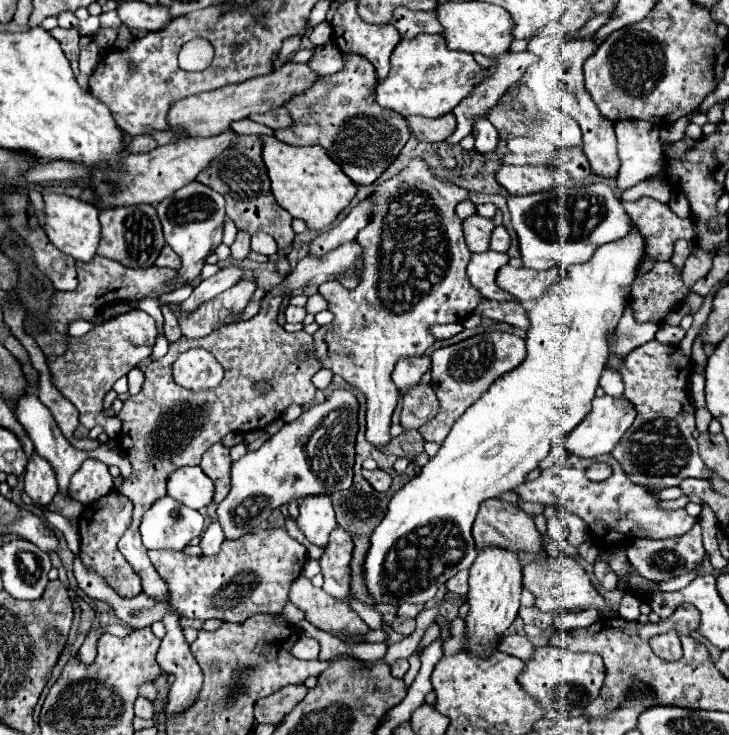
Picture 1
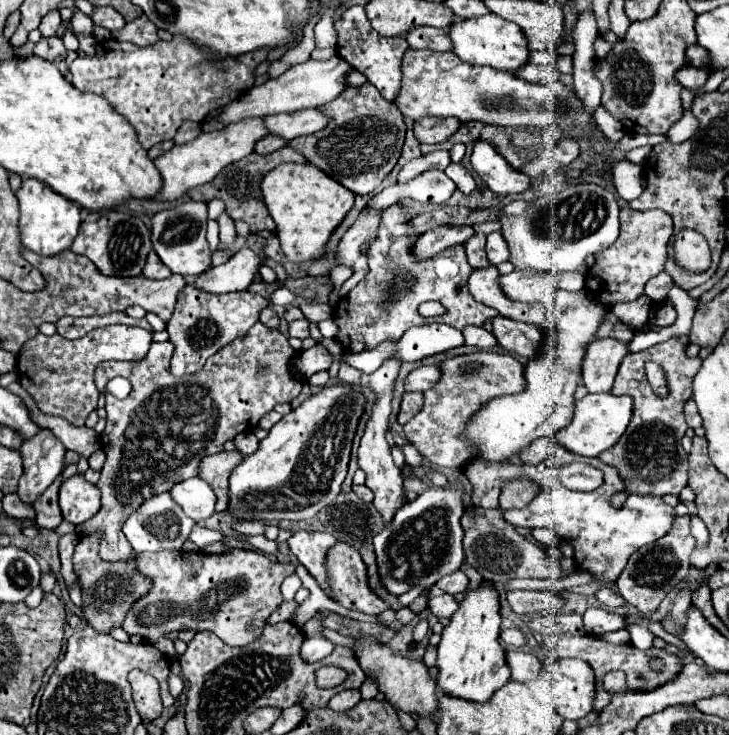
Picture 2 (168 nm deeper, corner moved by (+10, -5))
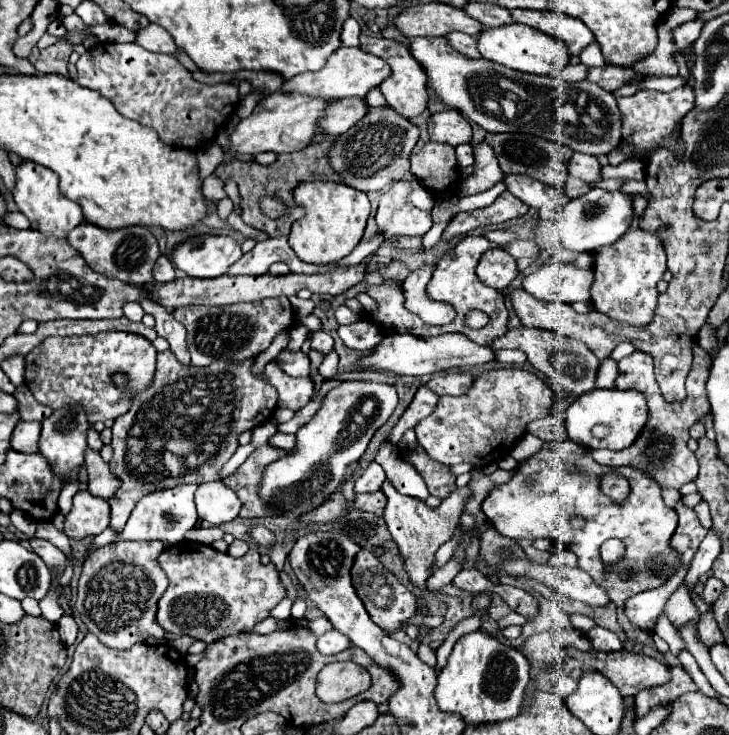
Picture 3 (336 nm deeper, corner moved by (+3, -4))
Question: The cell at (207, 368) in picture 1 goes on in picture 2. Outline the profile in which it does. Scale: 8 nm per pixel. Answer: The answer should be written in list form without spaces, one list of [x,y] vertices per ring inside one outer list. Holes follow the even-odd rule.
[[[188,284],[186,290],[182,290],[182,294],[178,296],[176,308],[166,326],[169,340],[176,346],[174,356],[170,360],[170,374],[176,378],[198,374],[206,358],[228,342],[226,334],[230,334],[230,340],[246,334],[250,326],[258,322],[258,312],[266,306],[268,300],[252,290],[230,294],[202,294],[202,290],[196,290],[194,284]]]

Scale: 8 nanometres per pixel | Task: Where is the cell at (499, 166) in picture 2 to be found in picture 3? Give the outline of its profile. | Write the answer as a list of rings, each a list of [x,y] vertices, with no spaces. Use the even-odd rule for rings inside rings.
[[[507,175],[505,183],[507,183],[507,191],[511,191],[525,205],[537,209],[539,217],[547,221],[557,219],[561,209],[569,203],[563,191],[557,191],[549,185],[541,185],[541,181],[525,175]]]

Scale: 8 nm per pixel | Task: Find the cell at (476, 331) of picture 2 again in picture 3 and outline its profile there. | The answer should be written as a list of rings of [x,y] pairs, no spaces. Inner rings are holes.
[[[503,349],[503,351],[495,351],[495,353],[497,353],[497,359],[501,363],[507,363],[507,365],[523,365],[523,363],[527,363],[527,357],[521,351]]]

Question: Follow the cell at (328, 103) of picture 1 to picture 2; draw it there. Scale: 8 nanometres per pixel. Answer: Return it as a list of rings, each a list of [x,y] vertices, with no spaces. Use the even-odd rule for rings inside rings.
[[[366,82],[360,88],[348,86],[338,94],[338,98],[320,106],[320,112],[328,116],[326,128],[310,136],[298,136],[290,140],[288,146],[298,150],[310,164],[318,166],[354,194],[364,196],[374,192],[394,168],[402,152],[406,124],[400,110],[392,102],[384,100],[370,82]]]

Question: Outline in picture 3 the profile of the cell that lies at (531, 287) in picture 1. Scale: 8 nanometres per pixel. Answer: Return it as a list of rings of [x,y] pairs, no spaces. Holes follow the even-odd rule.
[[[551,263],[523,277],[523,289],[541,301],[577,303],[589,301],[589,289],[595,281],[593,269],[581,269],[575,263]]]

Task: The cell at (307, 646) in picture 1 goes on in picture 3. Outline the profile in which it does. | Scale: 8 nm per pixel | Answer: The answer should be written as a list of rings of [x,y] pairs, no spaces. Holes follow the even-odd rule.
[[[337,629],[327,631],[327,633],[321,635],[319,641],[317,641],[317,649],[319,649],[321,653],[325,653],[325,655],[335,655],[335,653],[341,653],[341,651],[345,651],[345,649],[349,649],[349,647],[351,647],[351,641],[349,641],[343,633],[339,633]]]

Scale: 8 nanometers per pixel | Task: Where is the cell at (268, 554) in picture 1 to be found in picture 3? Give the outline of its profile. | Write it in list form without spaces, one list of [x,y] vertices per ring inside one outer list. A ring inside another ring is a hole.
[[[189,541],[167,547],[159,555],[159,565],[169,579],[169,587],[159,599],[159,625],[173,635],[189,635],[205,643],[253,631],[285,597],[275,565],[265,567],[259,557],[259,549],[249,549],[243,557],[231,557],[209,545]]]

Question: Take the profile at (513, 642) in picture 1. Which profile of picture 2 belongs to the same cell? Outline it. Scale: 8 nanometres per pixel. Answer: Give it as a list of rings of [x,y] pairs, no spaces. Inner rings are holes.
[[[508,650],[506,664],[512,672],[512,678],[518,682],[530,682],[542,672],[542,664],[536,656],[522,650]]]

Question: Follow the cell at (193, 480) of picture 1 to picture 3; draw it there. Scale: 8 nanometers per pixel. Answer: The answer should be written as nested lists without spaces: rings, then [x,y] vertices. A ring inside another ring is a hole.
[[[221,481],[201,483],[195,493],[195,503],[199,519],[215,527],[233,521],[241,511],[241,501],[237,499],[235,491]]]

